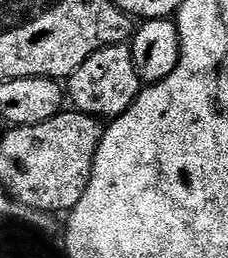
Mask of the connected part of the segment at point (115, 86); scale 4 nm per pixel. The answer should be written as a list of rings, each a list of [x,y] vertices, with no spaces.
[[[127,44],[101,48],[101,52],[89,56],[89,60],[85,60],[85,64],[81,64],[81,68],[77,68],[77,72],[65,82],[70,105],[72,102],[78,113],[92,114],[100,120],[114,120],[124,114],[139,97],[140,89],[139,73]]]

